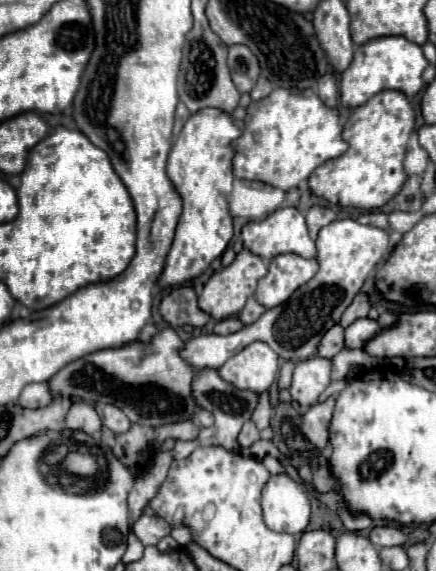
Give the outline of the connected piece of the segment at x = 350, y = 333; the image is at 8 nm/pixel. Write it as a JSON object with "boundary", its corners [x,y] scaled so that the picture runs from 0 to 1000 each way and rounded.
{"boundary":[[[823,557],[814,560],[800,574],[791,574],[791,608],[810,611],[810,592],[819,592],[819,609],[833,609],[833,602],[856,592],[865,581],[874,578],[874,571],[851,560],[851,557]]]}

